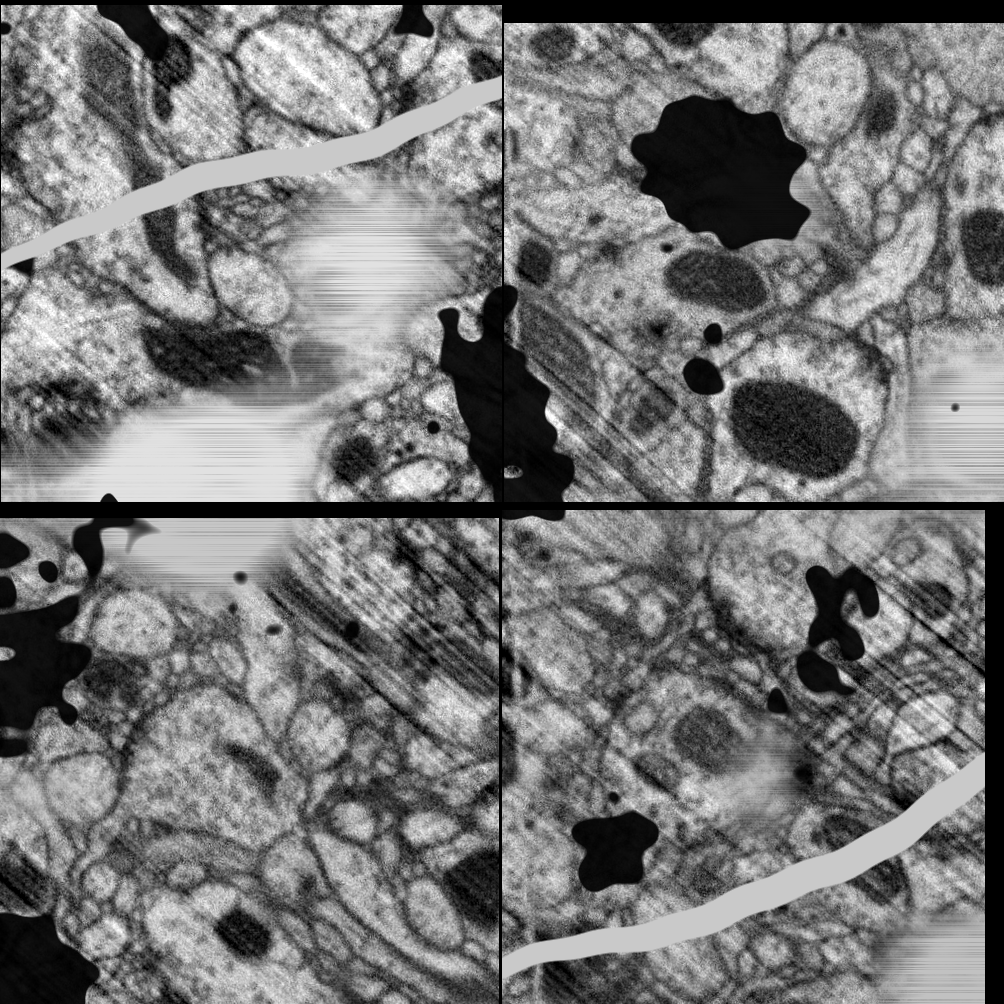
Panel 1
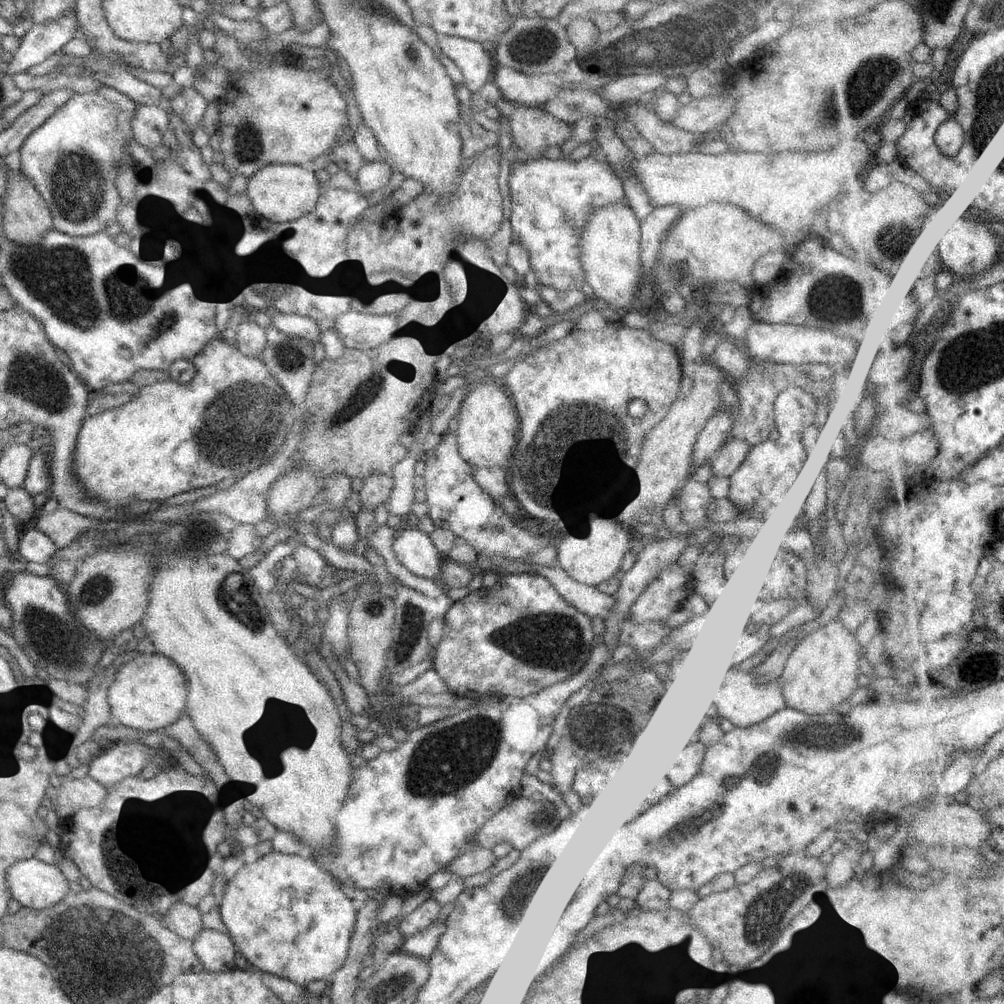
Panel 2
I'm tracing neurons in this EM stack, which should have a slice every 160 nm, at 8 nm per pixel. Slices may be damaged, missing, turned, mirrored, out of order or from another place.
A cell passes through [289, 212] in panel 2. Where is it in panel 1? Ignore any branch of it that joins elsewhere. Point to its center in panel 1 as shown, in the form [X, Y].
[81, 789]

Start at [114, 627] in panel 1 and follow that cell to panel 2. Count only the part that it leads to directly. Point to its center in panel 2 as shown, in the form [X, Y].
[140, 12]

